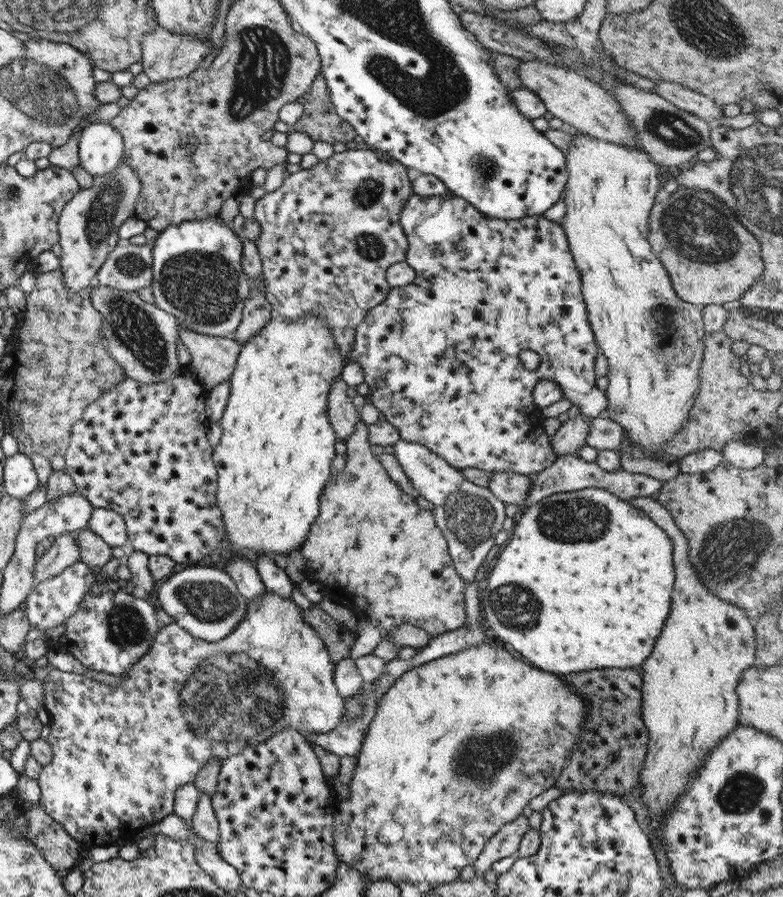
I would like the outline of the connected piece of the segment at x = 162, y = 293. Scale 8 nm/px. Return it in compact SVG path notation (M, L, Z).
M215 217L180 222L158 231L150 250L152 283L149 288L152 290L154 306L172 314L178 324L187 330L211 337L233 339L233 332L242 317L243 303L249 296L249 284L240 263L241 238L229 225Z

